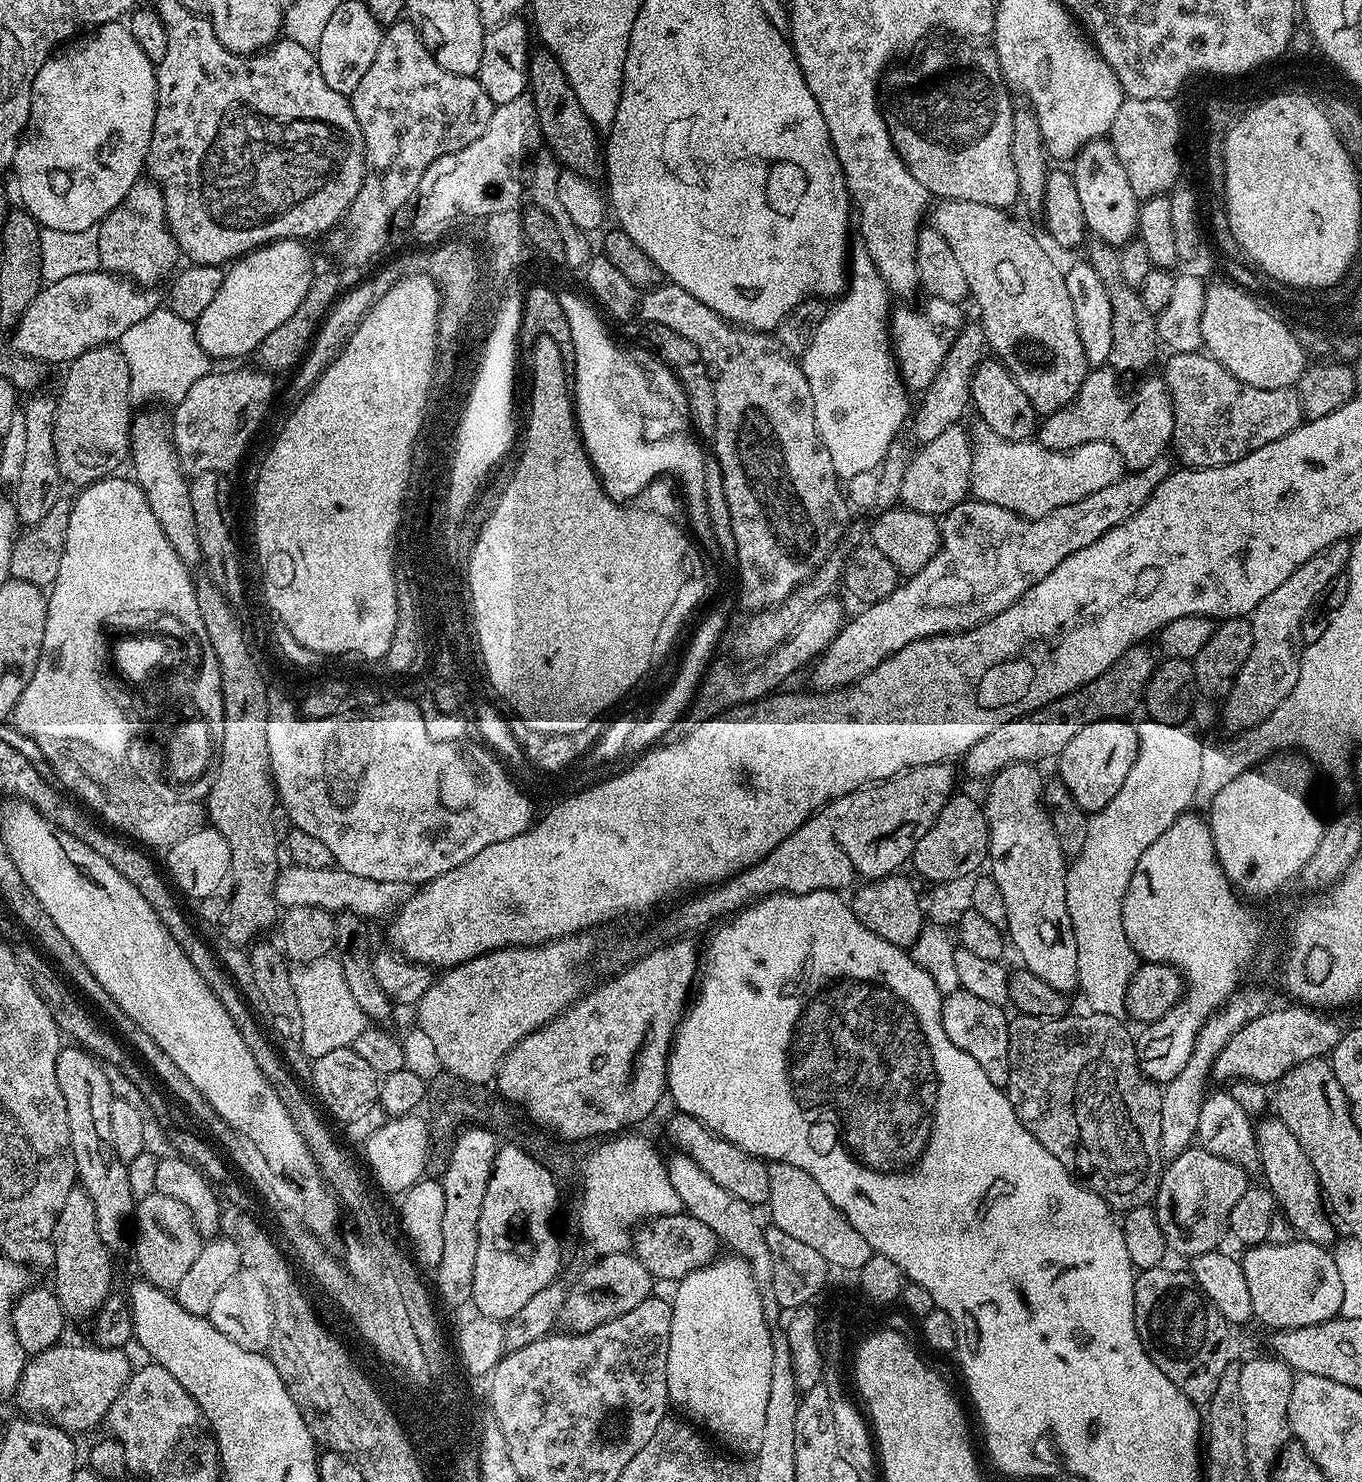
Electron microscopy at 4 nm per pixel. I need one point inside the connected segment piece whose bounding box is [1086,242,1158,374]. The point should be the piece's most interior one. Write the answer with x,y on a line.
1133,345

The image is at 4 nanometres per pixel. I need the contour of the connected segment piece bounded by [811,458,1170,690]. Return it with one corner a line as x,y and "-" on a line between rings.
1161,458
1150,462
1150,466
1138,468
1121,475
1110,486
1102,486
1102,490
1094,490
1086,498
1078,502
1070,502
1070,506
1058,506
1045,516
1036,520
1029,520
1026,516
1019,516
1016,512
1006,510
1002,506
994,506
985,500
969,498
962,501
954,510
950,510
939,521
940,549
936,556
918,574
907,577
886,598
861,607
856,617
849,619
834,638
834,642
824,651
823,656
815,661
812,672
813,689
839,690
855,684
857,680
870,674
883,660
902,650
910,642
925,640
931,636
941,634
959,634
976,628
991,616
997,616
1006,610
1030,586
1042,582
1058,562
1062,562
1070,554
1078,550
1086,550
1090,542
1098,542
1102,534
1114,530
1141,508
1152,496
1152,492
1163,480
1168,477
1170,465
1167,459

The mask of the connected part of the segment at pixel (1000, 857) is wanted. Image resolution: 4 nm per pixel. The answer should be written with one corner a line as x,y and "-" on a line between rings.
1011,764
991,777
987,785
988,797
983,797
982,803
988,819
990,875
1002,890
1008,919
1006,936
1011,947
1016,947
1024,963
1021,965
1054,990
1072,994
1082,977
1076,931
1070,922
1070,910
1066,910
1069,865
1045,808
1046,784
1040,781
1038,769
1031,764

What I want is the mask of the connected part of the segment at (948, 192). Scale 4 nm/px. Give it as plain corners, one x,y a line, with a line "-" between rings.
948,44
927,48
919,53
917,64
893,67
882,80
886,92
888,88
888,100
886,96
882,111
894,150
902,158
906,170
910,170
933,197
1011,209
1011,204
1020,200
1014,154
1010,154
1014,96
1004,80
995,51
991,47
951,48

